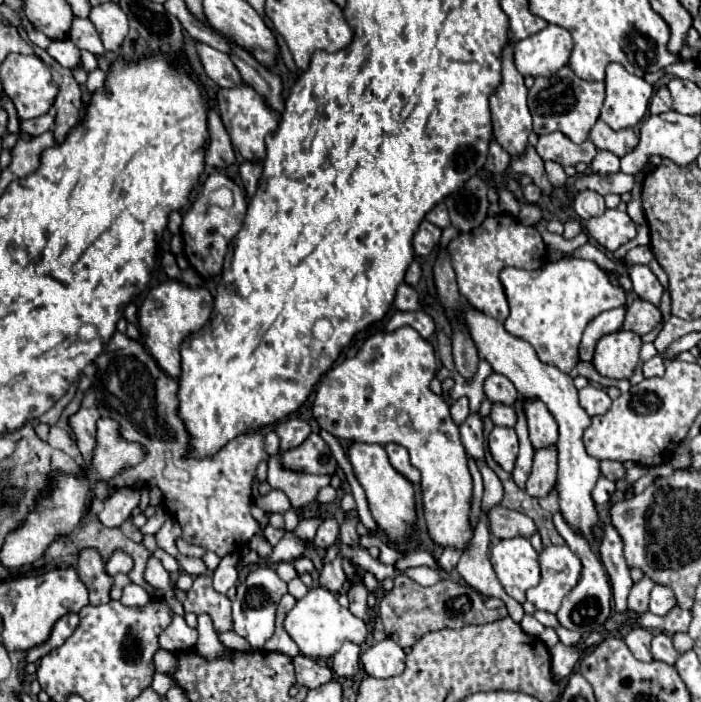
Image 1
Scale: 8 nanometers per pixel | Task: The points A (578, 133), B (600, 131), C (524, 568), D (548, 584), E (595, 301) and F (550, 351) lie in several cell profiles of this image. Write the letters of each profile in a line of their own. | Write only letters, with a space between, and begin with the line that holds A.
A
B
C
D
E F

